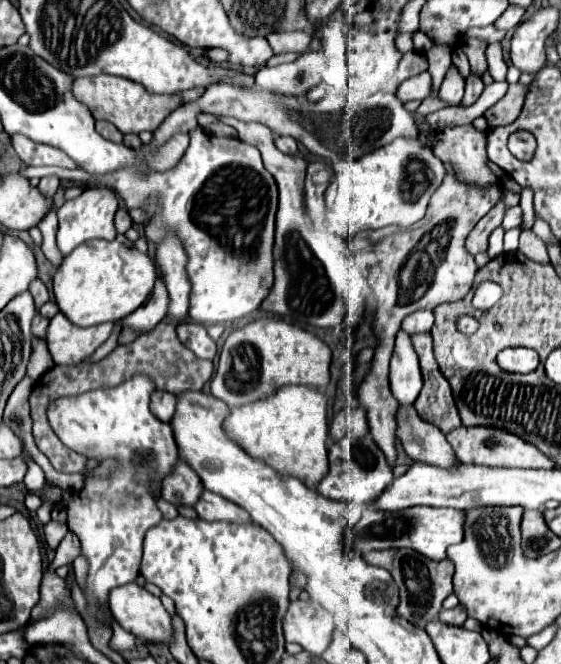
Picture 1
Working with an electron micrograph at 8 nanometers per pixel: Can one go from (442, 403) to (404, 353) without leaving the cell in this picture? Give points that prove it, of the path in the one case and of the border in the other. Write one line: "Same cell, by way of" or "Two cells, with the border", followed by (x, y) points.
Two cells, with the border (412, 336), (412, 346), (415, 348), (415, 351), (417, 352), (418, 360), (420, 361), (420, 370), (422, 373), (422, 389), (414, 404)

